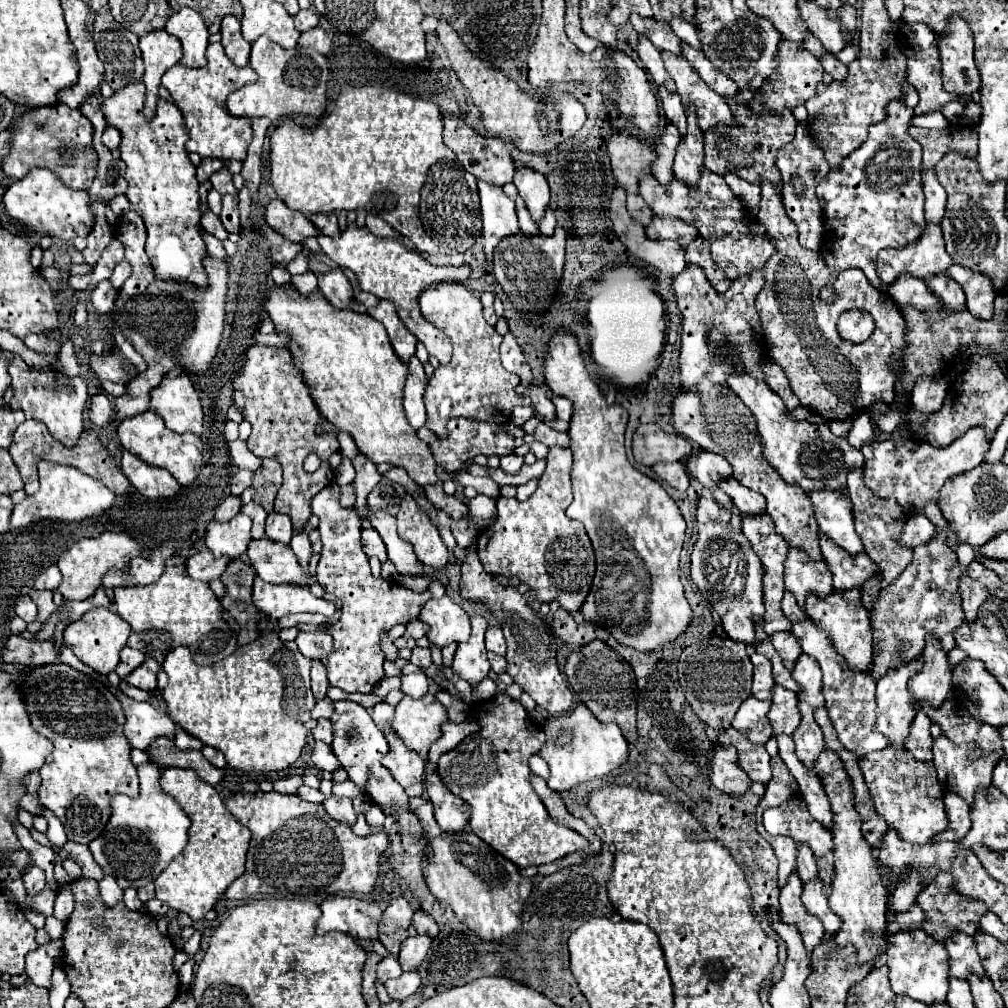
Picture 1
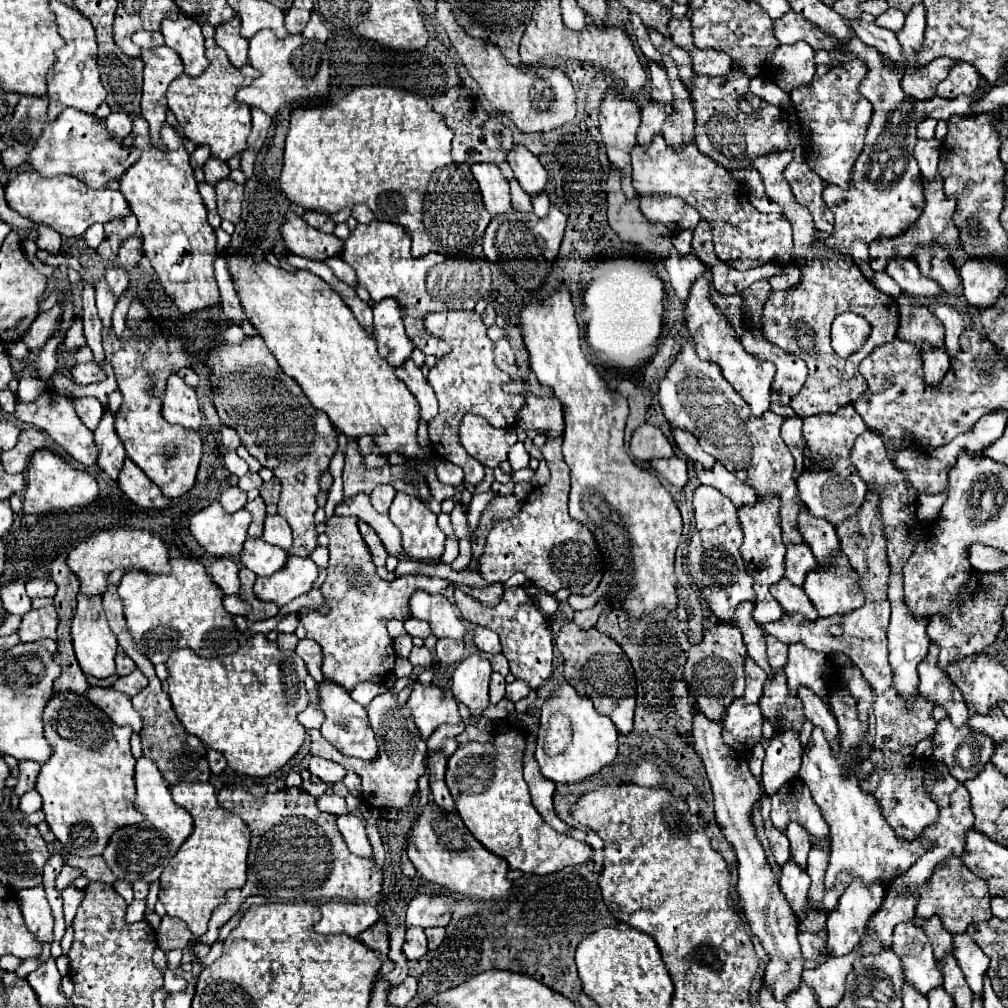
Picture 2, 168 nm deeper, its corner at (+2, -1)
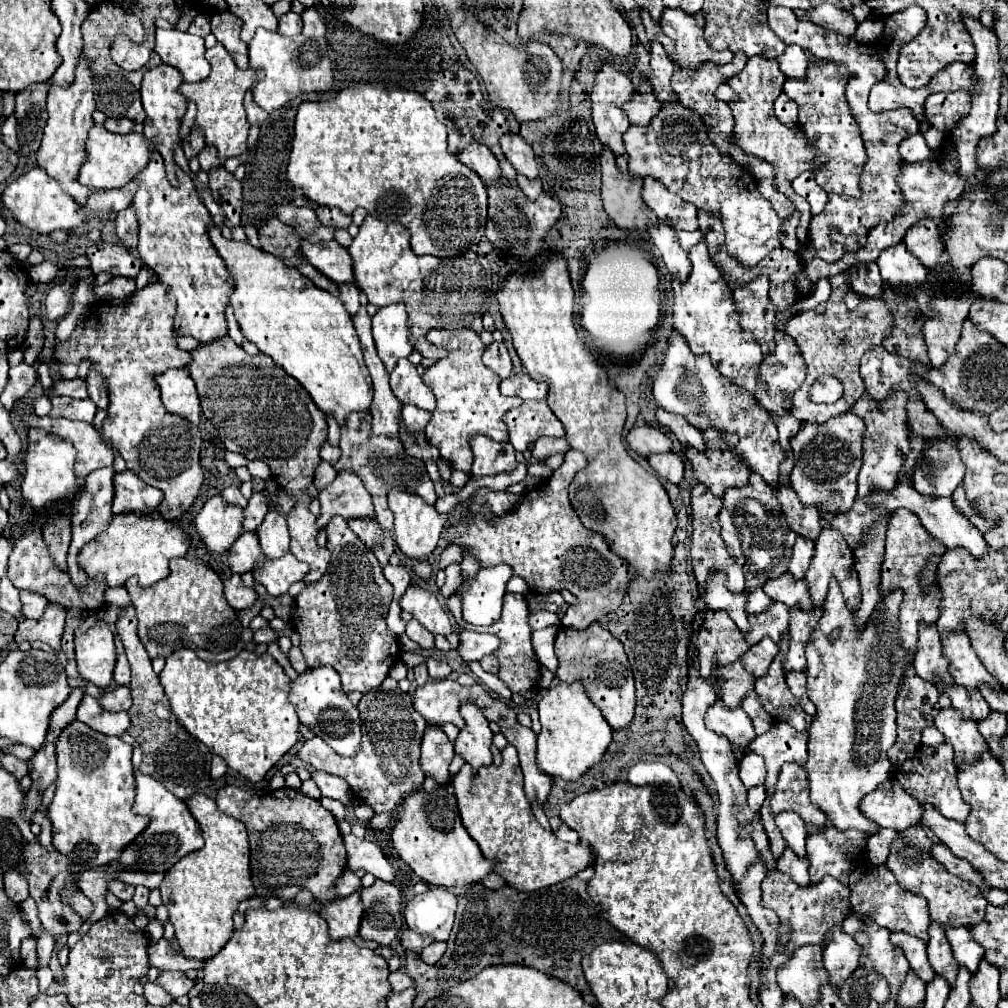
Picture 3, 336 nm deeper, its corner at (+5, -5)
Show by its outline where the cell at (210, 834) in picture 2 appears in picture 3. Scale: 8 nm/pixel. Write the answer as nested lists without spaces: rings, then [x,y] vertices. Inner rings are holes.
[[[205,793],[191,795],[185,803],[203,831],[205,845],[201,849],[185,855],[183,859],[179,859],[173,865],[165,873],[165,879],[159,887],[159,891],[163,897],[163,905],[169,909],[169,921],[175,927],[175,937],[181,947],[181,953],[185,957],[193,957],[193,959],[211,959],[231,937],[233,913],[237,911],[239,901],[253,895],[253,883],[251,883],[251,873],[249,873],[249,841],[247,841],[245,825],[229,815],[223,815],[217,809],[215,801],[211,797],[207,797]]]

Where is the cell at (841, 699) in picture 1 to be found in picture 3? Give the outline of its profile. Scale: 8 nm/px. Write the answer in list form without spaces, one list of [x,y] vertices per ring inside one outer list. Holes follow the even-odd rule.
[[[785,573],[783,577],[771,579],[769,583],[765,583],[763,591],[773,599],[773,601],[781,601],[787,607],[795,607],[799,605],[803,611],[813,609],[813,605],[809,603],[809,591],[805,591],[805,581],[797,581],[793,579],[789,573]]]

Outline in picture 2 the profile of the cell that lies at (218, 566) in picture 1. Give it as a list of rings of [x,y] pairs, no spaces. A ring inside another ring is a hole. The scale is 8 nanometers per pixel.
[[[218,559],[216,563],[208,565],[206,571],[226,595],[238,595],[238,591],[240,591],[238,565],[232,559]]]

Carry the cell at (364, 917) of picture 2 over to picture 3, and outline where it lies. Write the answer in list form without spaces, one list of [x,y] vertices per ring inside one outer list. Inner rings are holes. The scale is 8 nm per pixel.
[[[353,893],[345,899],[323,903],[319,915],[327,921],[331,939],[353,939],[359,933],[359,925],[363,919],[363,903],[359,899],[359,893]]]

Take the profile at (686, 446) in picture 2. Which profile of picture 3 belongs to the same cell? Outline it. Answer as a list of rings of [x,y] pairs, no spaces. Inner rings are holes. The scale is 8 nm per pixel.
[[[661,407],[657,409],[657,421],[661,427],[665,427],[665,431],[673,433],[679,443],[683,447],[693,447],[697,451],[705,451],[705,441],[703,441],[703,435],[687,423],[687,419],[681,419],[673,413],[667,413],[667,411],[661,411]]]

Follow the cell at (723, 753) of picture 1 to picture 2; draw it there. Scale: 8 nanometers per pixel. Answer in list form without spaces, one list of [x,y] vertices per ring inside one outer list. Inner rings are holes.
[[[696,709],[694,713],[694,745],[696,753],[700,755],[708,781],[714,791],[714,809],[716,809],[716,823],[720,825],[720,831],[732,845],[738,861],[738,883],[736,893],[740,897],[740,905],[744,909],[744,915],[754,931],[754,935],[760,939],[762,947],[766,949],[770,961],[766,965],[766,981],[774,989],[774,997],[778,1001],[784,1001],[786,995],[800,985],[802,975],[802,955],[800,955],[800,943],[798,943],[798,931],[796,931],[796,915],[790,909],[788,901],[784,899],[784,893],[780,891],[780,885],[772,873],[772,867],[768,865],[768,859],[764,855],[762,845],[756,837],[756,827],[752,825],[752,809],[760,799],[760,785],[754,779],[754,775],[748,769],[748,763],[744,755],[728,747],[720,733],[722,725],[718,721],[708,719],[702,711]]]

